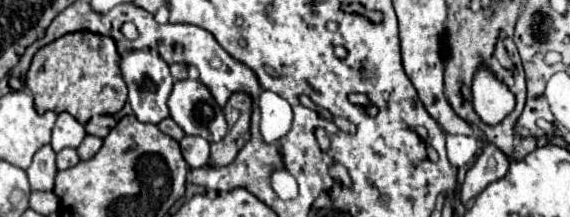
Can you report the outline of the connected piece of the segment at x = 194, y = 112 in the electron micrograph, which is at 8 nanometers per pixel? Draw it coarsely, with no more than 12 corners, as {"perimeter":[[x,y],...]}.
{"perimeter":[[176,81],[170,117],[186,135],[216,143],[228,131],[202,81]]}

